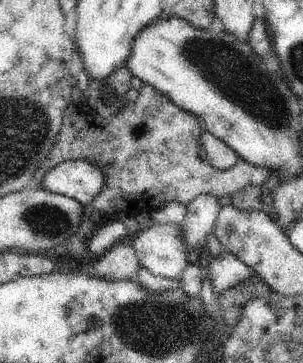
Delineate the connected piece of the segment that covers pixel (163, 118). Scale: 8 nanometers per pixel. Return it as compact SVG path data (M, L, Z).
M138 84L133 94L132 103L124 105L112 116L102 118L100 114L82 114L74 104L66 108L63 114L61 131L55 140L54 146L46 160L42 161L34 173L29 187L41 186L43 176L52 170L62 161L81 160L93 161L105 177L101 191L92 199L91 206L85 207L85 216L80 225L79 231L67 242L66 248L69 253L69 263L85 262L90 255L84 250L82 241L89 235L90 229L100 227L101 221L106 217L116 216L138 216L141 212L150 213L152 210L164 208L168 202L180 202L187 204L193 201L199 194L210 193L218 198L232 195L246 185L262 185L272 172L271 169L255 167L240 160L231 169L215 169L206 159L200 160L201 132L204 130L202 120L191 112L182 110L175 105L165 94L158 92L158 89L151 84Z

